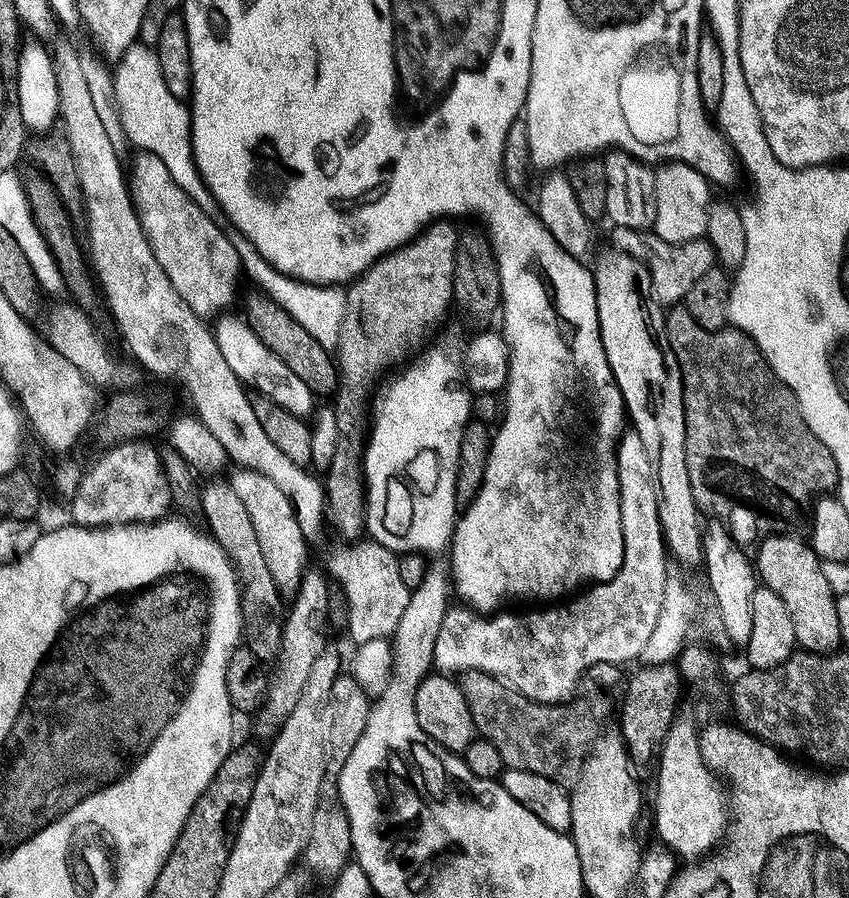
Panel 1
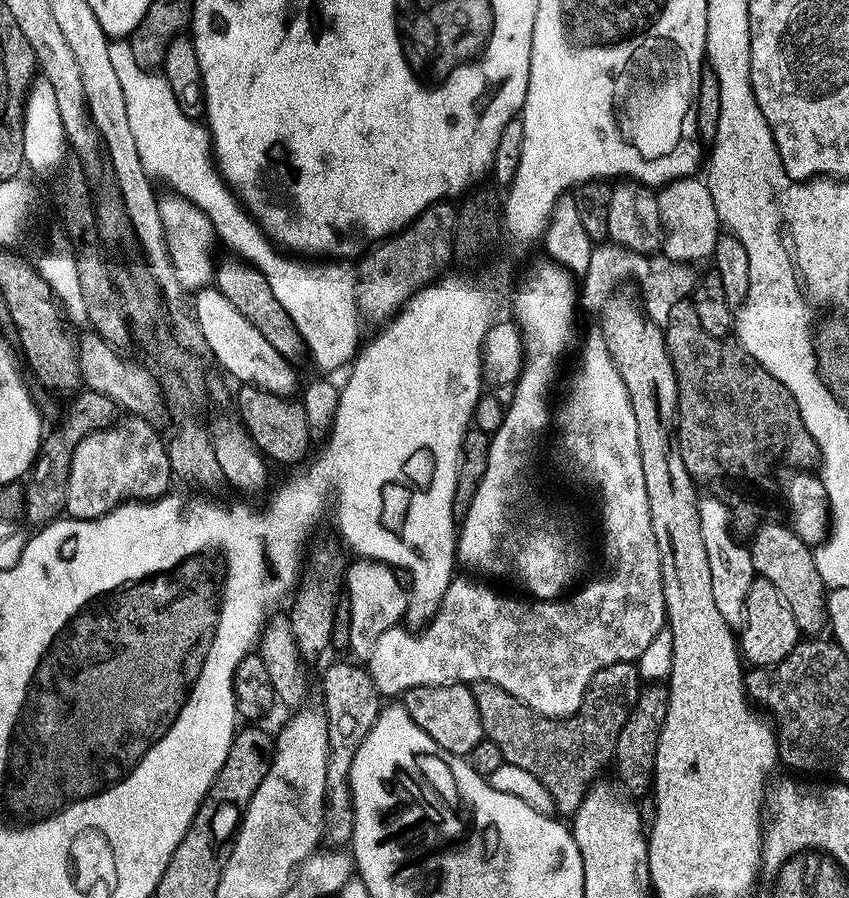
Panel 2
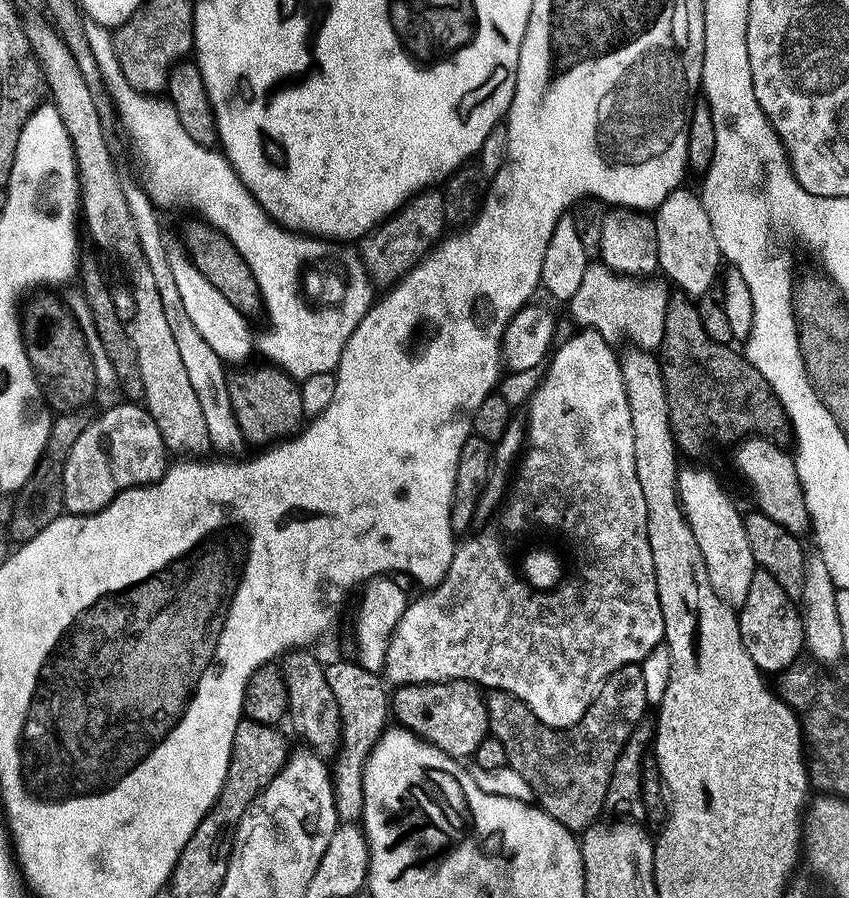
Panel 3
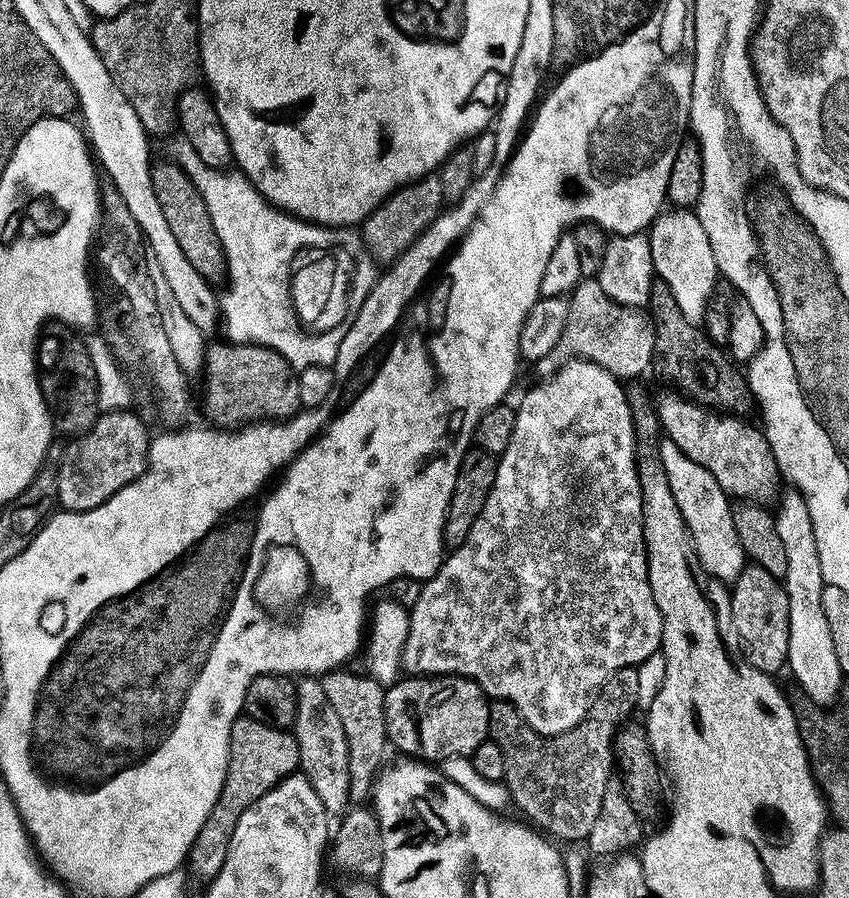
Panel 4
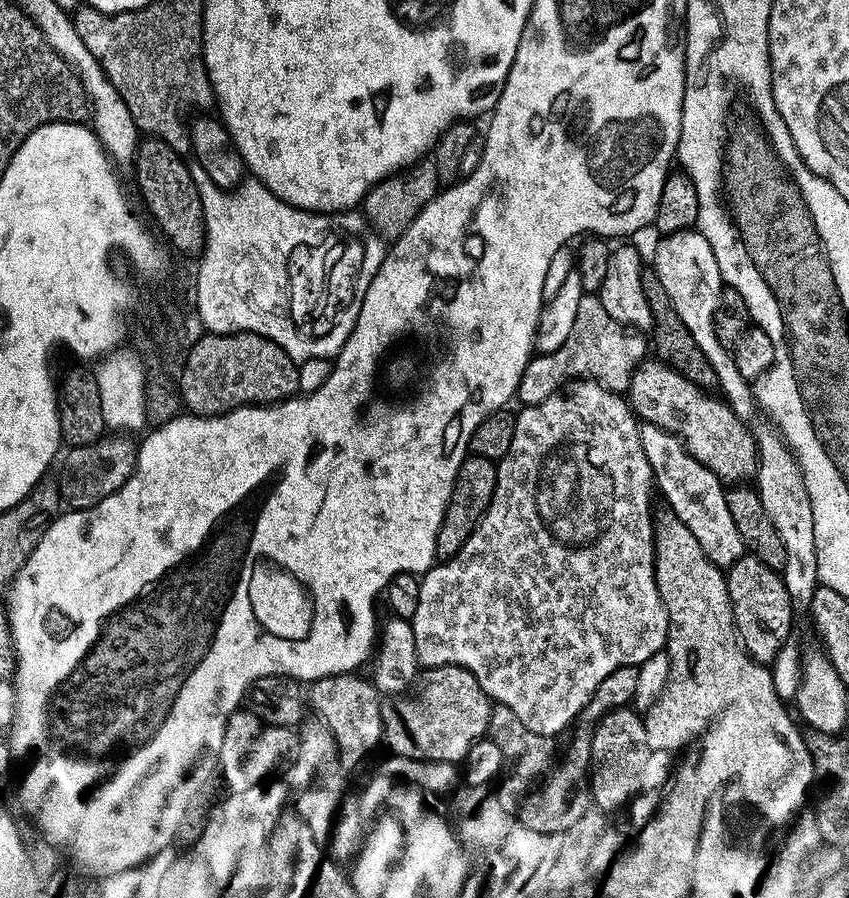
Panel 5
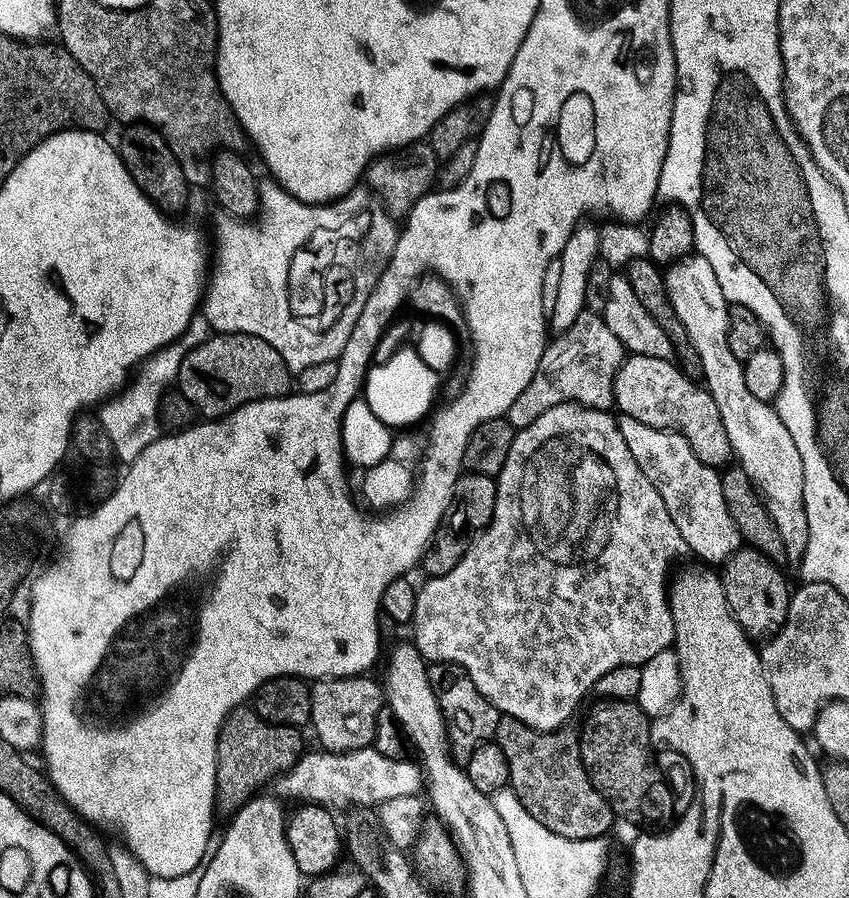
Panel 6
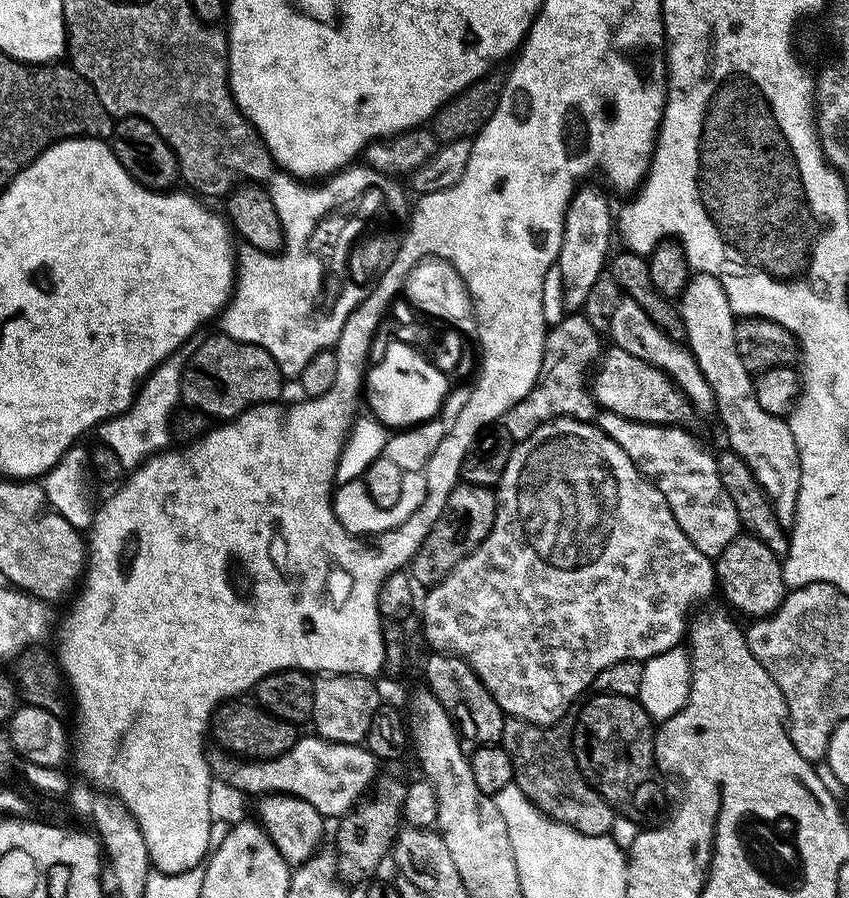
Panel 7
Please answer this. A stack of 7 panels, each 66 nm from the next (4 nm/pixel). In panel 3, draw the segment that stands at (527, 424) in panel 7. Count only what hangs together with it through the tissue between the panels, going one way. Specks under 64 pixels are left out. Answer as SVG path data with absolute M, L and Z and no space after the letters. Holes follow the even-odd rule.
M592 260L582 274L577 293L569 300L566 308L577 327L594 329L603 340L607 340L613 346L619 345L619 340L624 339L633 340L636 343L633 345L636 346L659 346L664 333L664 319L668 309L666 297L670 288L663 279L656 279L639 280L631 275L621 275L619 272L613 272L602 261ZM651 292L652 301L647 304L644 299Z

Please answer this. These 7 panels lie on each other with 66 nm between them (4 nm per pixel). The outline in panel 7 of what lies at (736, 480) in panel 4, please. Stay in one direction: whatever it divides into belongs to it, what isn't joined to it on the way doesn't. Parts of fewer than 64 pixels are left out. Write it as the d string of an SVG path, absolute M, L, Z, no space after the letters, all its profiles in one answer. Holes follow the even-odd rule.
M615 346L609 349L601 355L594 368L596 377L590 380L591 396L601 409L643 424L686 426L696 418L696 411L688 398L661 369Z

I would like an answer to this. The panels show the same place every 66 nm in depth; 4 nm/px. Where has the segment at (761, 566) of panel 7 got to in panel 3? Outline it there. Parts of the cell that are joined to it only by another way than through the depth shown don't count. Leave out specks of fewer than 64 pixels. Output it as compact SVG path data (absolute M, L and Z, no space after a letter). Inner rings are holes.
M758 570L750 578L750 588L746 590L746 600L738 609L738 619L742 646L761 673L783 672L802 652L802 629L797 605L790 593L769 572Z

